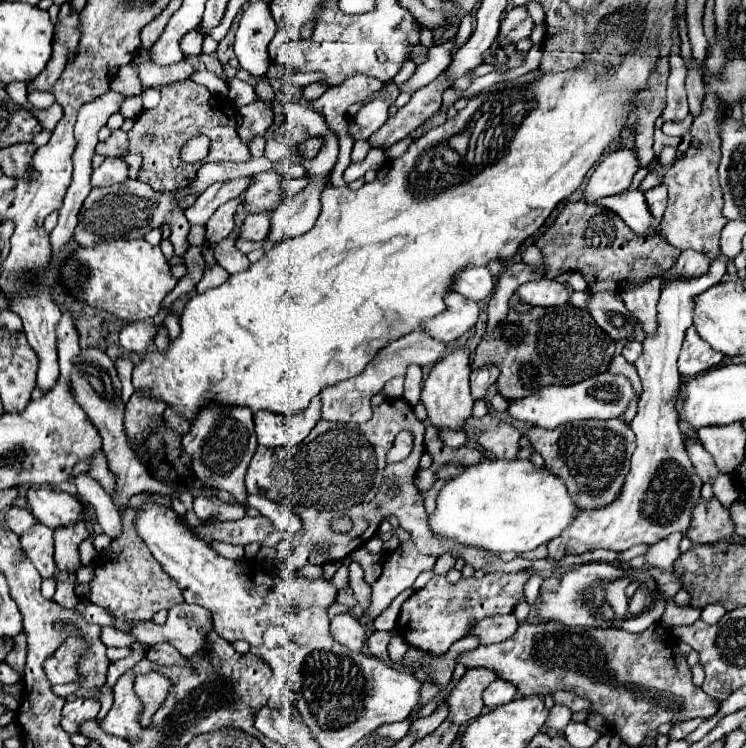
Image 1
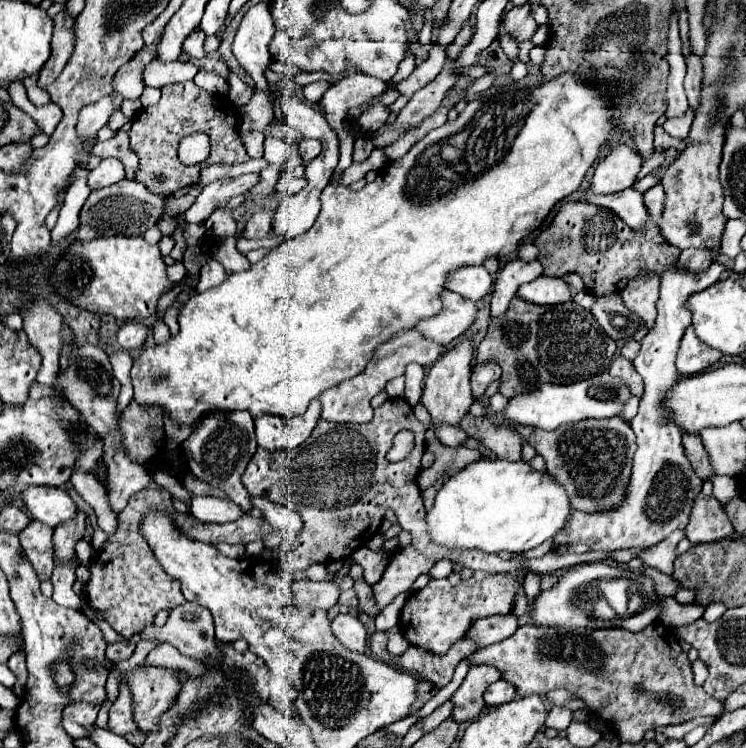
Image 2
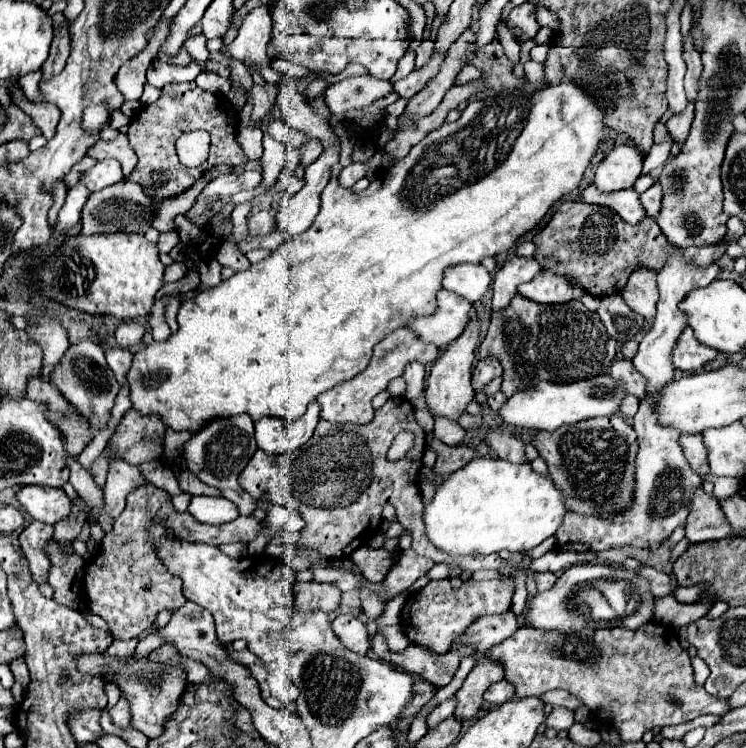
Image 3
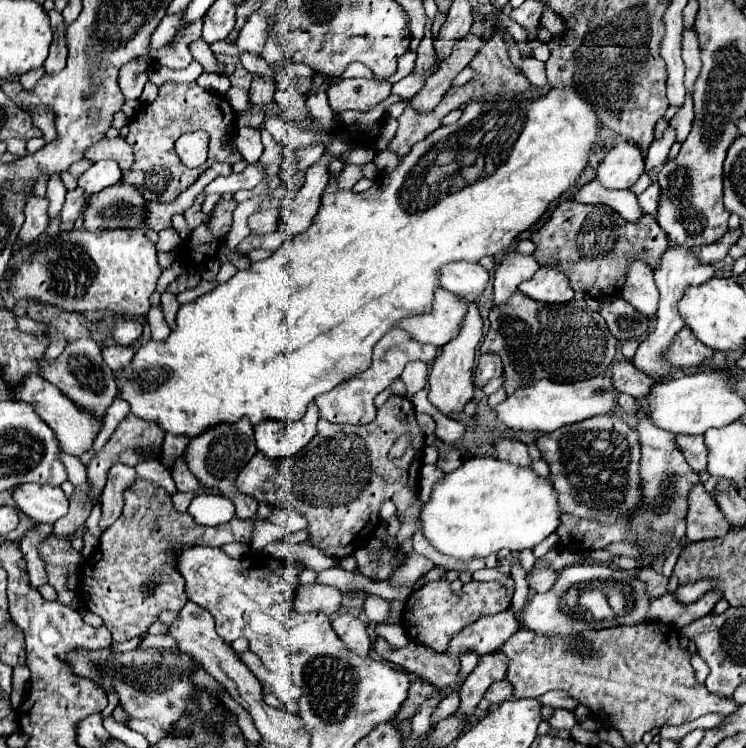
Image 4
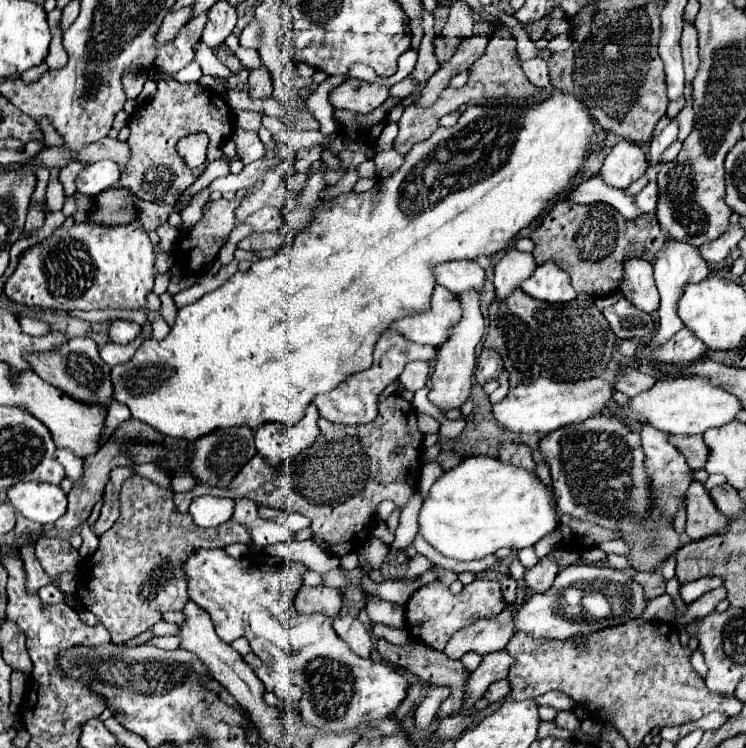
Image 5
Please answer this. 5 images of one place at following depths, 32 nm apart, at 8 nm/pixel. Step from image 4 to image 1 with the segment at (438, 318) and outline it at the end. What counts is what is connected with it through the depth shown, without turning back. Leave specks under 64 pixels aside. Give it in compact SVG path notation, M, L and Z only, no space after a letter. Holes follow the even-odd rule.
M458 292L446 294L446 310L422 324L422 330L442 342L454 342L478 322L478 304Z

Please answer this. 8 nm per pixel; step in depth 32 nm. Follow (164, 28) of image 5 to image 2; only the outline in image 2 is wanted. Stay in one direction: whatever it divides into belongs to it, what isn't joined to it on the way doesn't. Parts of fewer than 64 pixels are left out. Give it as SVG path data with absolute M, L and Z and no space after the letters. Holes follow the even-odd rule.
M160 38L150 46L144 46L128 64L124 64L118 74L114 76L114 92L118 92L124 98L140 98L144 90L142 82L142 68L155 58L156 46Z

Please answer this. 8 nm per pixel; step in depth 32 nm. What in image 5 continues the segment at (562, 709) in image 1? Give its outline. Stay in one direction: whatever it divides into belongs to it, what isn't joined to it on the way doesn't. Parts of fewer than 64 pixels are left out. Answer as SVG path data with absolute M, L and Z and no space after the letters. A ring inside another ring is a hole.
M558 712L556 718L552 720L558 728L566 728L566 730L576 730L580 726L580 720L574 716L574 712Z

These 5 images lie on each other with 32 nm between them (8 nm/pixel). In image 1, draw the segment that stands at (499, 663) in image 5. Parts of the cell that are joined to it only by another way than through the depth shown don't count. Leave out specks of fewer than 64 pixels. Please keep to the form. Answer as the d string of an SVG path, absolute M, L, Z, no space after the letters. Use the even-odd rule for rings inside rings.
M470 668L456 688L444 698L442 704L448 706L448 722L454 722L456 726L462 726L466 720L476 718L482 708L482 692L490 682L494 682L496 676L492 670L486 668Z

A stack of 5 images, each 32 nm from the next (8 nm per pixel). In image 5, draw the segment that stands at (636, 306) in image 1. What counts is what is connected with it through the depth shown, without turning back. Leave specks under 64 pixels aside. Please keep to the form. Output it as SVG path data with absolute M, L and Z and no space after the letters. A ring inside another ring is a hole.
M638 258L628 260L620 292L628 302L638 306L638 310L652 314L658 308L658 290L652 278L652 264Z

